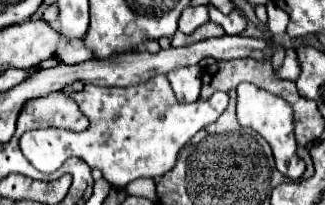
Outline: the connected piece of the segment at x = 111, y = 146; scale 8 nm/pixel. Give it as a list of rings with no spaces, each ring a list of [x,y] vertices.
[[[156,75],[148,83],[140,83],[134,87],[99,87],[95,85],[84,85],[82,91],[74,91],[70,87],[62,89],[64,95],[76,101],[76,105],[82,109],[82,113],[90,119],[90,125],[86,131],[73,132],[64,131],[64,129],[34,129],[22,135],[20,139],[20,149],[24,157],[42,173],[54,173],[56,169],[62,167],[62,163],[71,157],[80,157],[84,159],[92,169],[100,169],[104,179],[112,187],[126,187],[130,181],[140,179],[140,177],[162,177],[166,171],[170,171],[176,163],[178,151],[204,127],[214,123],[222,111],[228,105],[228,95],[224,93],[214,93],[210,99],[198,99],[194,103],[182,103],[176,99],[166,75]]]

